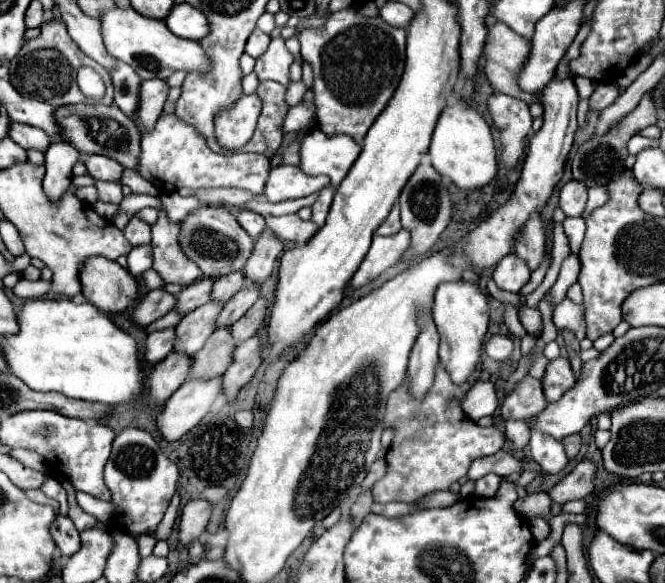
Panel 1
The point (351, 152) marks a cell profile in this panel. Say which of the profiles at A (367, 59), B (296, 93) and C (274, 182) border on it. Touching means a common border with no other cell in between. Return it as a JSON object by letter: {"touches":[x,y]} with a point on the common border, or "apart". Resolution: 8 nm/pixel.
{"A":{"touches":[340,134]},"B":"apart","C":{"touches":[315,175]}}

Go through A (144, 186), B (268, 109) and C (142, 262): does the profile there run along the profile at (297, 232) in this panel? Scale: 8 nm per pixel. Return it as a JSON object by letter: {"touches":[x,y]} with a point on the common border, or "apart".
{"A":"apart","B":"apart","C":"apart"}

